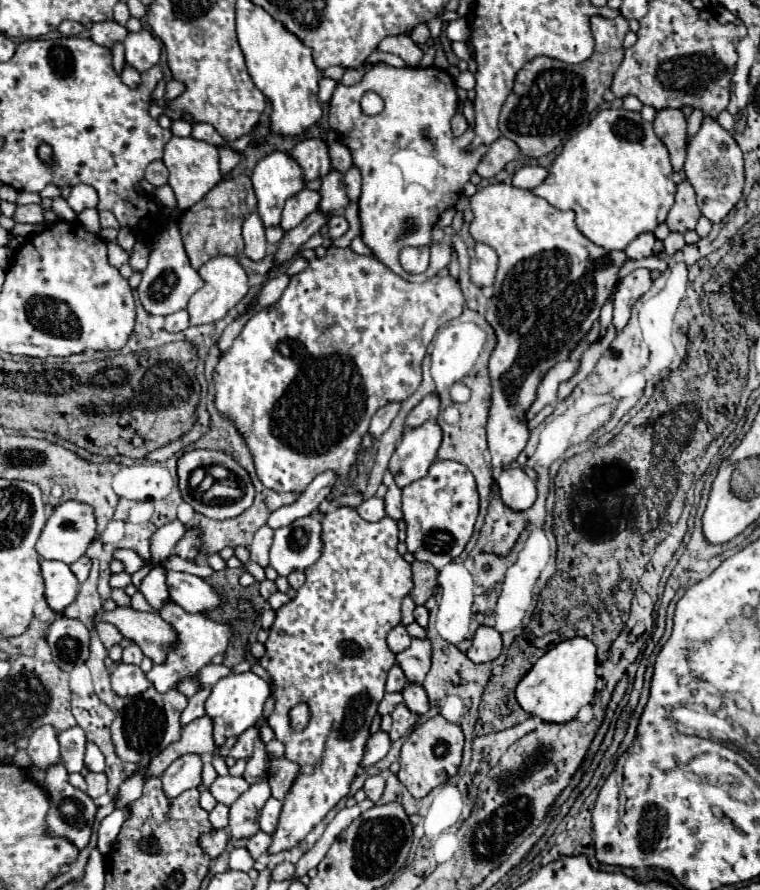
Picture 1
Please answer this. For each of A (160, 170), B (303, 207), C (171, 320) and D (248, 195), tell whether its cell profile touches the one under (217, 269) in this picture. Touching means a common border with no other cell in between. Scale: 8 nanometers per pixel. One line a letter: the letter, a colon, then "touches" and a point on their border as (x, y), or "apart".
A: apart
B: apart
C: touches (188, 316)
D: touches (217, 256)

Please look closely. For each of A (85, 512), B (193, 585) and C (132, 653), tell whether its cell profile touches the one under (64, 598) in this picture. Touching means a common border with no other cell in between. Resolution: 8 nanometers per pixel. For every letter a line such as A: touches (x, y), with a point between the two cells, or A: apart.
A: touches (56, 560)
B: apart
C: apart

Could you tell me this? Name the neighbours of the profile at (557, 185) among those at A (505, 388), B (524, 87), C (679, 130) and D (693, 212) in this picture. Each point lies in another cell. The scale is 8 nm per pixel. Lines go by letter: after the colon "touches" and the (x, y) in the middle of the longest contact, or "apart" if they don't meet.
A: touches (575, 222)
B: touches (583, 126)
C: touches (664, 146)
D: touches (674, 201)

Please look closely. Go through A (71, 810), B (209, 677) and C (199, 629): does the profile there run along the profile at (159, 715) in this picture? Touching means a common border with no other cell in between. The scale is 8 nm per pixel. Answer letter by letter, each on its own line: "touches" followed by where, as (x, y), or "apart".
A: apart
B: apart
C: touches (162, 692)

